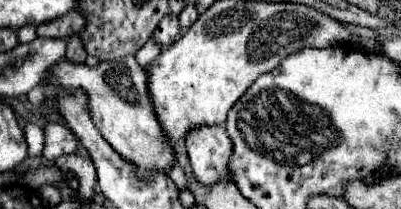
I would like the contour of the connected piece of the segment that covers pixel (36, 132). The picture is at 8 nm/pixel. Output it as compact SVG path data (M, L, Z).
M26 124L24 128L26 132L26 140L28 140L28 150L30 150L30 158L40 158L42 148L44 148L44 130L40 126L34 124Z

